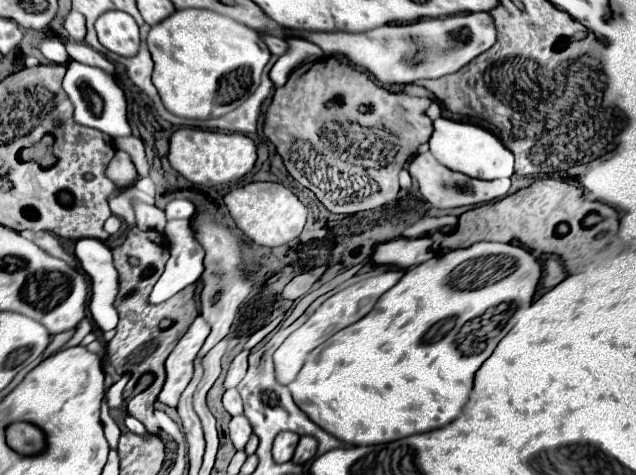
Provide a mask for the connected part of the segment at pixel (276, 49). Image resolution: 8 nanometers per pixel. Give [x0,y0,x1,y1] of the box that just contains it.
[264,35,288,57]

